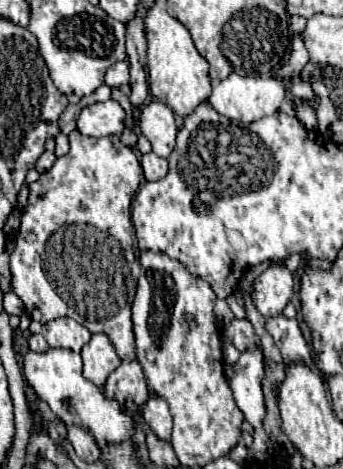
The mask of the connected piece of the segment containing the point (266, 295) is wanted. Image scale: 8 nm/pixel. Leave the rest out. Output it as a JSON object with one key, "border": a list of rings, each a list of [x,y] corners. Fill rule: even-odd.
{"border":[[[269,266],[253,284],[253,304],[263,316],[279,316],[293,296],[293,276],[285,266]]]}

